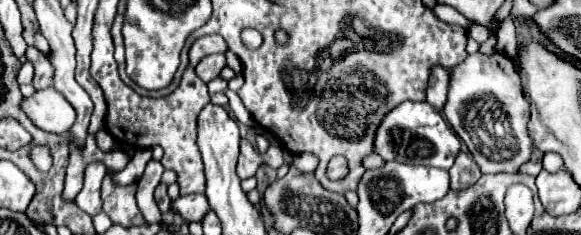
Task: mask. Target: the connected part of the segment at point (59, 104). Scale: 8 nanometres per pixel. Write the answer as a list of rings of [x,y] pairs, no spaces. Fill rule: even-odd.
[[[52,87],[24,97],[20,109],[30,117],[36,127],[58,135],[66,133],[76,119],[72,105]]]

